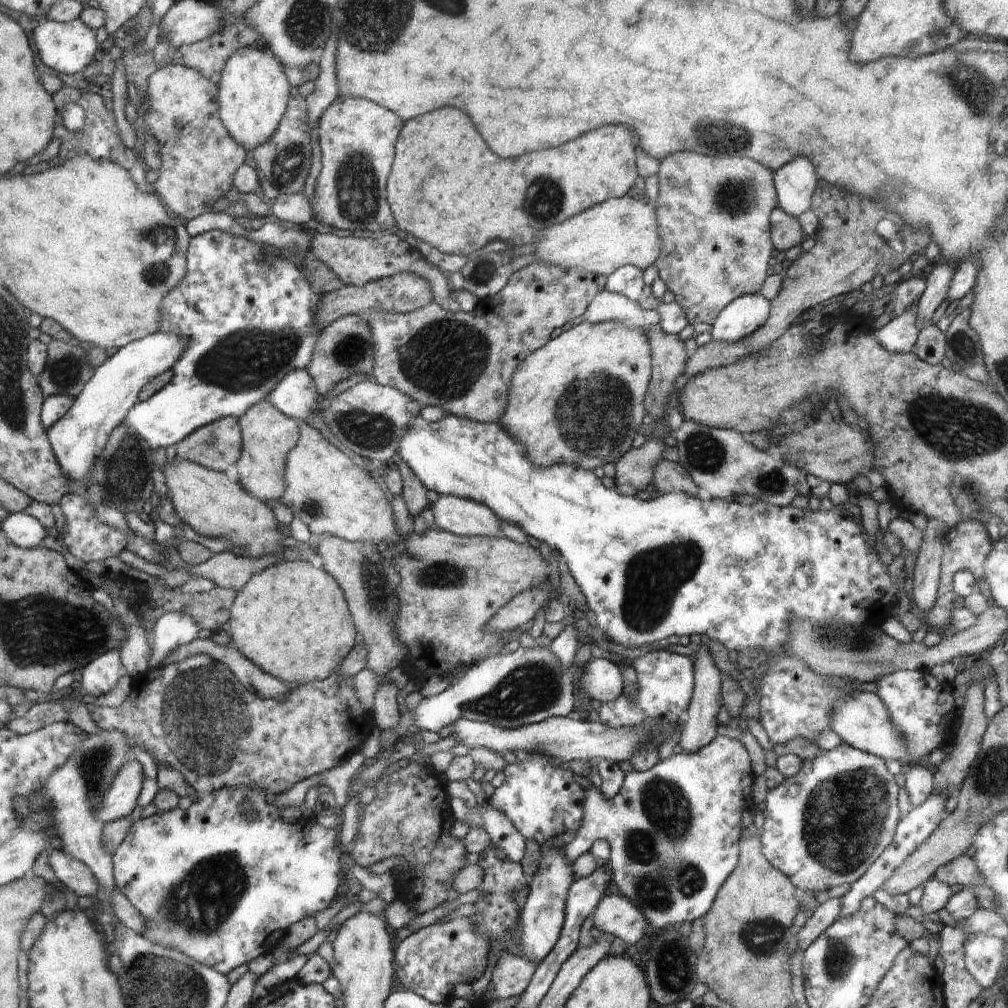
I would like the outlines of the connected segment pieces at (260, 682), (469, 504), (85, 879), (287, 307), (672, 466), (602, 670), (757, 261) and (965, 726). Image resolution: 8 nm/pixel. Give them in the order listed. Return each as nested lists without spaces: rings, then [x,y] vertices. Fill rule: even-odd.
[[[200,637],[191,640],[188,644],[174,648],[161,660],[160,666],[174,665],[194,655],[209,656],[229,667],[233,671],[233,675],[259,697],[277,699],[285,696],[291,690],[287,683],[263,671],[236,647],[228,648],[228,646],[219,645],[212,640],[202,640]]]
[[[440,495],[438,501],[430,506],[433,508],[436,528],[440,527],[455,535],[504,536],[499,518],[485,504],[452,495]]]
[[[59,849],[51,851],[49,862],[56,878],[74,894],[94,898],[99,894],[99,882],[84,863],[70,858]]]
[[[210,231],[195,236],[188,248],[188,272],[185,274],[184,280],[176,285],[172,292],[168,294],[164,300],[164,305],[161,306],[160,330],[185,339],[184,352],[172,368],[173,375],[171,381],[148,400],[138,401],[129,410],[129,414],[124,422],[130,425],[131,429],[138,436],[146,440],[152,449],[157,449],[168,448],[172,444],[178,444],[180,441],[184,441],[189,435],[194,434],[201,427],[210,425],[221,418],[236,417],[240,420],[254,405],[266,401],[285,377],[288,377],[295,370],[305,369],[311,362],[315,352],[315,345],[326,328],[326,326],[322,328],[315,319],[322,300],[322,294],[312,290],[310,283],[308,283],[300,268],[288,259],[281,259],[273,255],[262,243],[250,241],[244,237],[222,231]]]
[[[663,458],[657,462],[654,469],[651,487],[655,488],[660,494],[679,492],[691,497],[696,497],[699,490],[679,462],[672,462]]]
[[[593,658],[584,668],[580,689],[602,703],[616,701],[623,694],[622,677],[621,667],[610,658]]]
[[[681,151],[668,156],[660,162],[658,170],[659,195],[655,200],[655,211],[657,212],[659,233],[662,234],[663,248],[662,254],[656,260],[655,266],[659,272],[659,278],[664,280],[667,289],[674,292],[676,302],[684,308],[687,319],[693,326],[699,322],[714,324],[720,316],[725,306],[732,303],[742,295],[749,295],[758,292],[762,288],[762,282],[766,280],[766,270],[768,270],[768,260],[772,254],[770,248],[770,215],[773,208],[777,207],[776,175],[773,171],[760,166],[758,162],[750,158],[734,158],[734,156],[724,156],[724,158],[712,158],[712,156],[702,156],[702,154],[690,151]]]
[[[986,681],[974,682],[970,685],[966,692],[966,703],[961,714],[958,717],[958,730],[956,737],[951,741],[954,749],[948,755],[947,759],[938,766],[938,771],[933,775],[933,783],[935,786],[934,793],[950,796],[956,795],[960,788],[967,770],[972,766],[976,755],[979,753],[981,738],[987,729],[988,719],[984,715],[984,688]]]

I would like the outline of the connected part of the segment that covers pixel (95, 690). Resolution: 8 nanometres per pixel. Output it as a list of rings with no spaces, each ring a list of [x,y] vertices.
[[[118,650],[104,653],[83,666],[79,687],[85,692],[88,700],[108,694],[118,684],[122,666]]]

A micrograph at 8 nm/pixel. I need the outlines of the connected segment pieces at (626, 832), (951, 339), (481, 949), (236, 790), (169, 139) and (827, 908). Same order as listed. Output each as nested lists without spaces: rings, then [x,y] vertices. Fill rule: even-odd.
[[[716,735],[709,743],[700,747],[696,752],[684,751],[681,754],[673,754],[664,760],[658,761],[652,769],[645,771],[634,770],[628,773],[623,780],[620,792],[612,798],[608,798],[601,793],[598,787],[590,787],[586,789],[586,798],[584,802],[584,820],[581,822],[580,830],[578,830],[572,842],[562,848],[570,862],[574,862],[582,853],[584,848],[592,846],[596,841],[603,839],[610,846],[609,857],[611,859],[613,878],[618,887],[618,892],[626,897],[638,910],[645,916],[650,926],[654,928],[663,928],[668,924],[676,924],[676,922],[692,922],[698,917],[703,917],[713,906],[713,902],[717,898],[717,893],[721,890],[721,886],[725,884],[726,878],[732,874],[732,871],[738,866],[738,838],[743,834],[740,828],[740,818],[742,812],[746,808],[746,800],[752,798],[752,782],[754,782],[754,774],[748,762],[748,751],[744,745],[738,740],[723,735]]]
[[[969,308],[955,316],[946,330],[945,357],[951,360],[956,372],[979,383],[988,384],[990,380],[979,336],[969,325],[970,313]]]
[[[470,917],[456,918],[445,924],[423,927],[398,943],[397,975],[404,988],[408,988],[436,1004],[446,1004],[454,998],[453,984],[462,981],[473,984],[487,966],[489,946],[478,934]]]
[[[240,785],[229,789],[216,789],[214,792],[203,792],[186,809],[180,807],[169,811],[158,811],[148,818],[140,817],[131,824],[124,840],[117,846],[114,854],[114,872],[116,875],[116,886],[120,892],[132,903],[132,906],[140,912],[145,920],[145,929],[141,934],[146,940],[161,947],[167,947],[173,951],[181,951],[192,956],[196,962],[214,970],[228,974],[236,966],[246,966],[248,962],[254,962],[254,958],[262,958],[262,954],[274,954],[279,946],[280,932],[288,930],[290,926],[296,925],[303,918],[316,916],[320,910],[328,908],[328,904],[336,898],[338,888],[342,884],[342,850],[338,846],[338,834],[334,829],[321,826],[315,818],[303,818],[295,823],[286,824],[278,814],[282,814],[284,808],[268,804],[264,799],[266,793],[254,785]],[[248,802],[253,806],[248,809]]]
[[[170,62],[149,78],[141,115],[161,146],[160,177],[153,186],[166,206],[170,207],[176,217],[183,218],[186,222],[212,211],[214,203],[228,194],[234,184],[234,174],[240,165],[244,165],[246,158],[246,150],[232,138],[221,121],[220,87],[196,69]]]
[[[841,898],[827,899],[814,910],[813,915],[806,920],[798,932],[798,948],[806,950],[831,924],[840,918],[842,912]]]

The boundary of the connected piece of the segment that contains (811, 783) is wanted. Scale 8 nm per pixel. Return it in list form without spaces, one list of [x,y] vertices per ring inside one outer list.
[[[844,742],[832,750],[822,750],[818,756],[804,759],[795,775],[785,777],[776,788],[766,793],[764,824],[760,829],[765,857],[800,891],[826,892],[840,884],[853,885],[880,860],[894,838],[902,817],[898,809],[899,790],[883,758]]]

